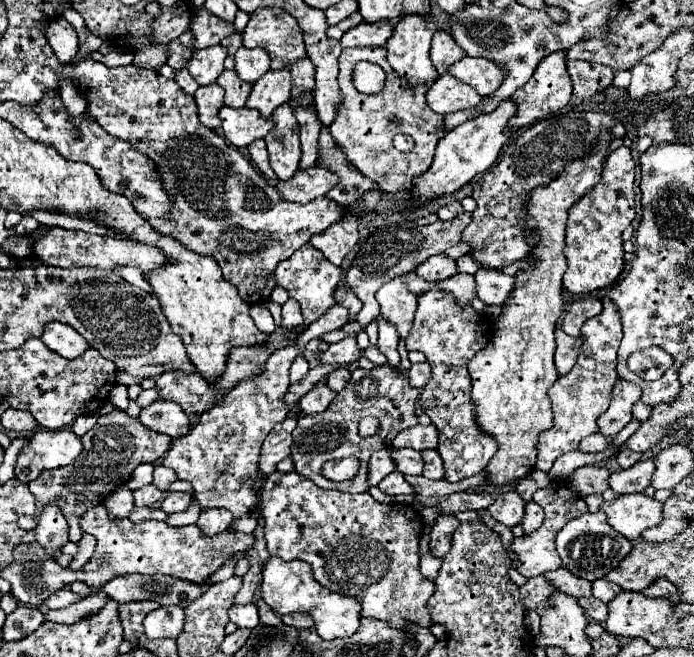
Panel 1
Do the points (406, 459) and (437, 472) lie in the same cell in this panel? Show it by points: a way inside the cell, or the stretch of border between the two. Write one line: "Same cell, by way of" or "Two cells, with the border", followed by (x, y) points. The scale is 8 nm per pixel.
Two cells, with the border (420, 451), (420, 454), (422, 455), (422, 460), (424, 461), (424, 469), (422, 475)

